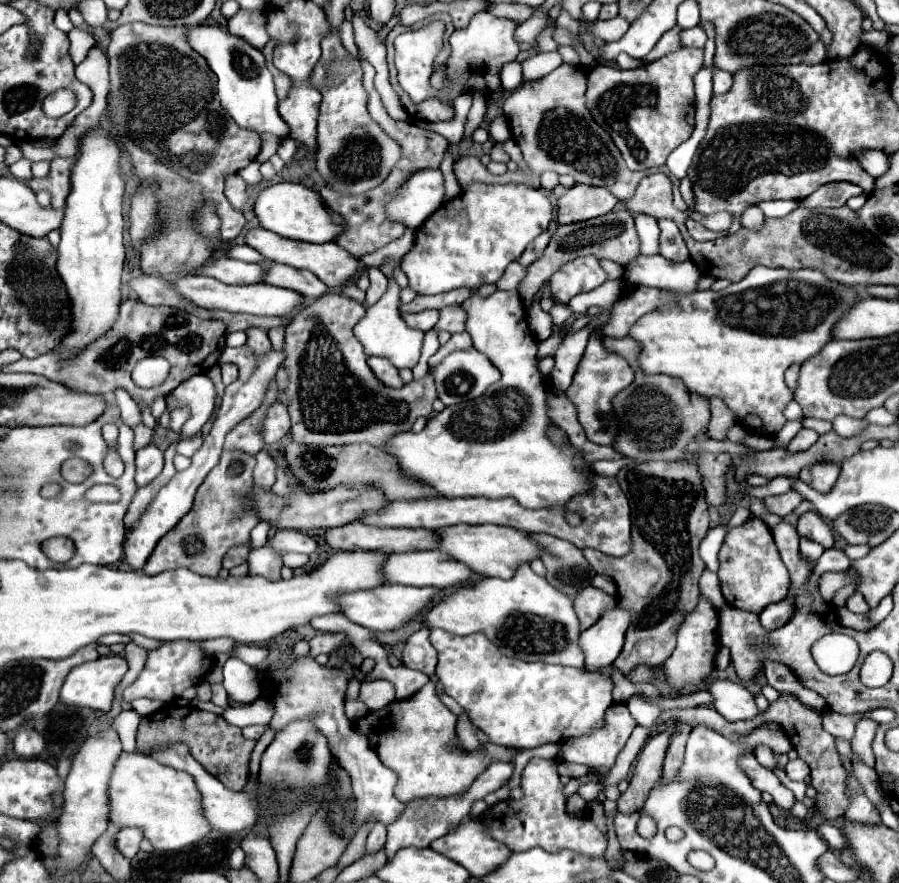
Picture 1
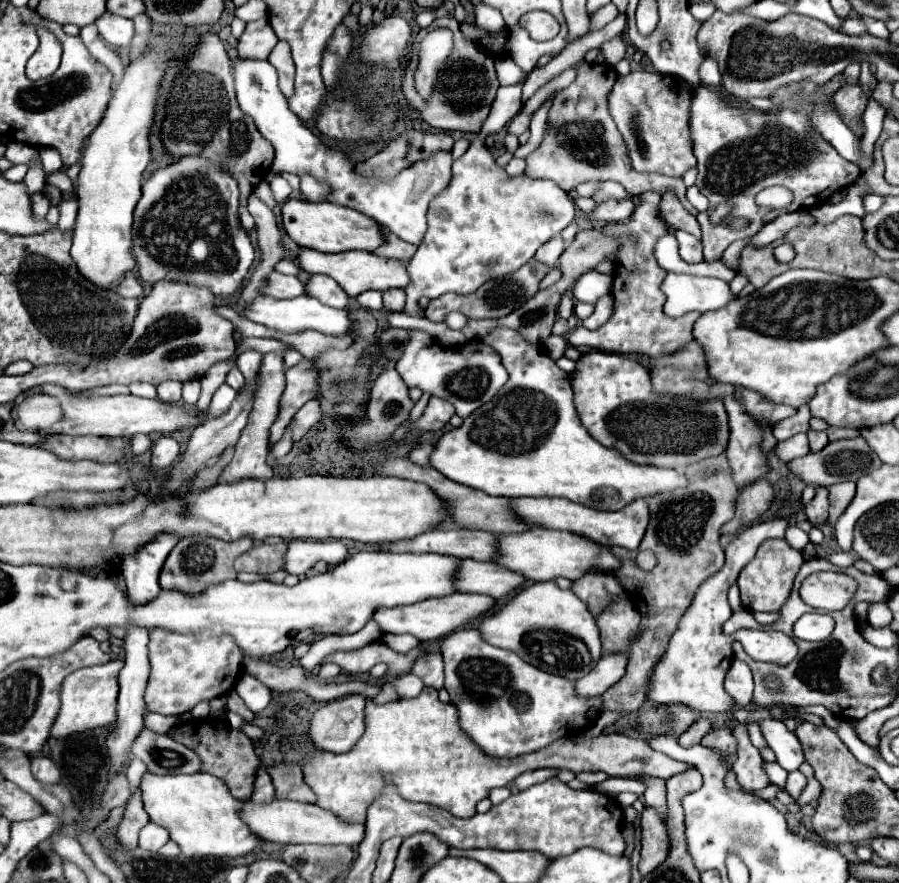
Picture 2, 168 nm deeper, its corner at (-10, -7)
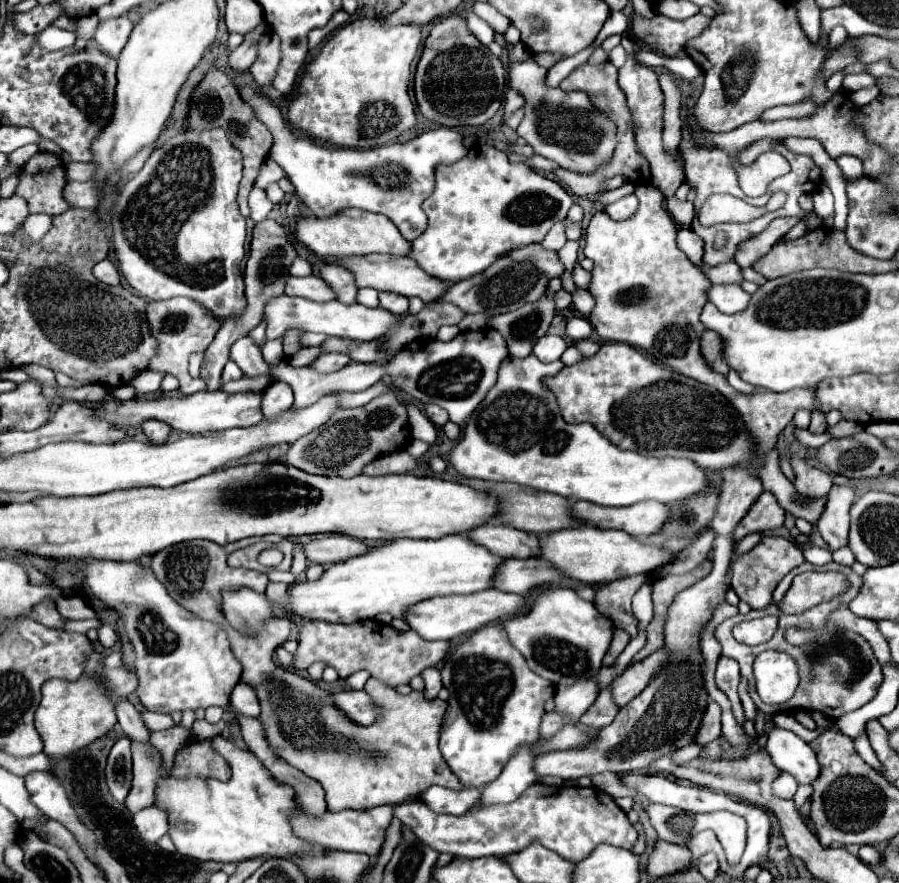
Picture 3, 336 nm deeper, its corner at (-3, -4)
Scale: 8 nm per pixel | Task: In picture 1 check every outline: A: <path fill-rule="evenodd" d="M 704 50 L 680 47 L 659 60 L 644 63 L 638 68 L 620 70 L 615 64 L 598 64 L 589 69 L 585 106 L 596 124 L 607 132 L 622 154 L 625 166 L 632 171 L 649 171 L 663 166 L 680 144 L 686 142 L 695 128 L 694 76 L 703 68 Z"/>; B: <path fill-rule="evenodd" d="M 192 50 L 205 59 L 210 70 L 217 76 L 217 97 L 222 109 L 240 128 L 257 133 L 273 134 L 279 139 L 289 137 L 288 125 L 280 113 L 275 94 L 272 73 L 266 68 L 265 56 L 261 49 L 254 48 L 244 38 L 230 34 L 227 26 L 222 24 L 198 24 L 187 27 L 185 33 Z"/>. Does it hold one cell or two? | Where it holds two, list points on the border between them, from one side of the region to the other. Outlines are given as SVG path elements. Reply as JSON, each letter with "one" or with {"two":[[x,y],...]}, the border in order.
{"A":"one","B":"one"}

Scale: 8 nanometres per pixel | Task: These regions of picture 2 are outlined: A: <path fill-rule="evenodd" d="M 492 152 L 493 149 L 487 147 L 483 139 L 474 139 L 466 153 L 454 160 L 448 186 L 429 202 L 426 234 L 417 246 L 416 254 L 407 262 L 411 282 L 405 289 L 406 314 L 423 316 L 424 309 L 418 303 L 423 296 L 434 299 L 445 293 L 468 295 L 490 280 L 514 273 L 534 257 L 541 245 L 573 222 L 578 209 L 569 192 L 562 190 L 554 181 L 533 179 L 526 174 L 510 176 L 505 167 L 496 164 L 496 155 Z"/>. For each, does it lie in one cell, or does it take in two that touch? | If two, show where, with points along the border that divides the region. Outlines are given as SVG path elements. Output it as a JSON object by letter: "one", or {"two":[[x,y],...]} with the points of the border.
{"A":"one"}

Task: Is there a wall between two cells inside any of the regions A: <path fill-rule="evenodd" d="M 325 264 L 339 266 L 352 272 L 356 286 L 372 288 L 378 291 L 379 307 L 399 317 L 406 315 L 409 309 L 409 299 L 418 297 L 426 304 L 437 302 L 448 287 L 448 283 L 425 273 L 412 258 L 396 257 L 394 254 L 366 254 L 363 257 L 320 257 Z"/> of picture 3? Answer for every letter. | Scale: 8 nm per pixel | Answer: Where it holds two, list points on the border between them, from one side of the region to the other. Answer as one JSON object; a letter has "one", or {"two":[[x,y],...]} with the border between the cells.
{"A":{"two":[[379,290],[392,291],[407,298]]}}

